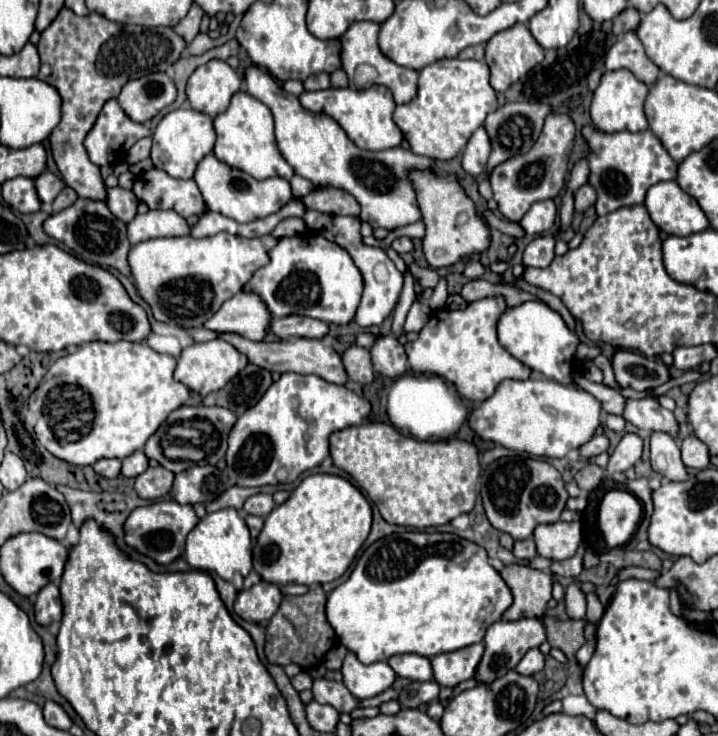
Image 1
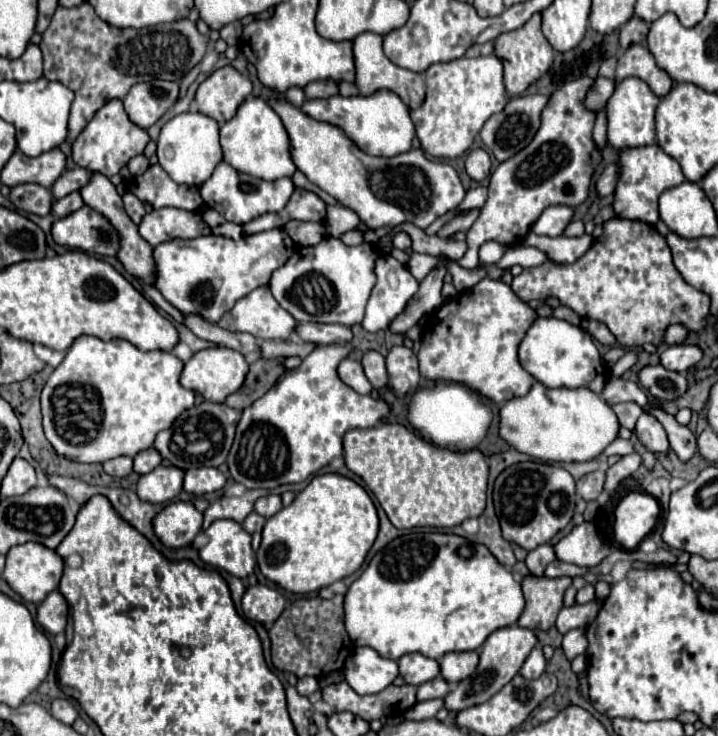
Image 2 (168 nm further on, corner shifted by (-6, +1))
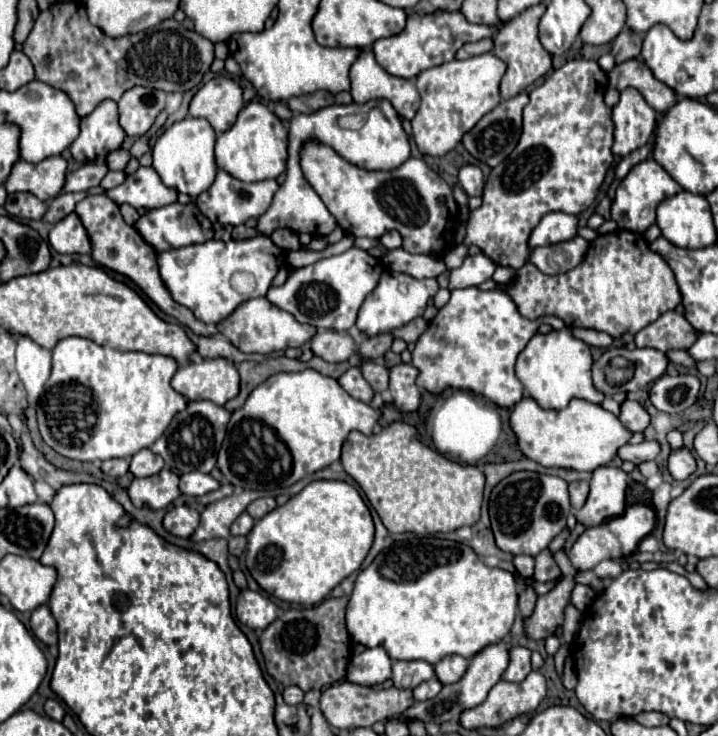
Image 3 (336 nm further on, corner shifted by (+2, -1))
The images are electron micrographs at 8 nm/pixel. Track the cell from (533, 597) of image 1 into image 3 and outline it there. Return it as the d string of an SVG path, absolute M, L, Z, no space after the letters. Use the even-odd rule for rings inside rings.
M566 573L552 591L538 597L536 611L524 621L524 631L528 637L546 639L556 633L556 629L564 623L564 609L570 605L570 593L574 585L574 573Z

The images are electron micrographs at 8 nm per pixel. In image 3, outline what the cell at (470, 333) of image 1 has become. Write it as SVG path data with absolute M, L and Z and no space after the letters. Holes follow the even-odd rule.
M498 285L492 291L480 291L476 287L454 289L450 301L428 323L428 329L416 341L416 347L412 351L412 365L418 369L416 385L434 395L440 395L444 389L468 389L472 393L486 397L488 401L496 403L498 407L506 407L506 409L514 407L524 395L524 387L514 373L516 357L528 345L528 341L536 335L538 327L544 323L550 325L552 329L564 327L564 321L553 315L542 316L536 321L522 317L504 285Z

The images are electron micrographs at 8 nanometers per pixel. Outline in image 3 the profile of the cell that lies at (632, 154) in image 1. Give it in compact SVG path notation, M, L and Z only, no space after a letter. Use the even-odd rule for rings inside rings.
M646 159L644 163L636 165L626 175L626 179L620 183L620 187L616 189L616 197L614 197L614 203L612 203L612 219L624 231L644 233L650 225L656 223L658 203L676 195L678 191L680 191L680 185L654 159Z

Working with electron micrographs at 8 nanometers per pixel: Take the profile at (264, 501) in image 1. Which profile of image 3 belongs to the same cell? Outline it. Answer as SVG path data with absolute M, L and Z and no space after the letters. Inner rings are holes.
M262 497L262 499L256 499L248 505L248 513L258 521L260 517L264 517L266 513L270 513L272 509L276 507L276 501L274 497Z

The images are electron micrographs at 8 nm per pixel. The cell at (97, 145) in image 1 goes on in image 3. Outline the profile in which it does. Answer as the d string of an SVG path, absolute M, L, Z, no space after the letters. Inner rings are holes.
M106 99L80 123L80 135L70 145L76 161L102 163L108 153L122 147L126 133L118 125L116 103Z

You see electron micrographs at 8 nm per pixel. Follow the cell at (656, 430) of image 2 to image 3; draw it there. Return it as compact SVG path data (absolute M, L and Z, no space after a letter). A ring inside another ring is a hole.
M630 399L620 403L620 415L618 415L618 419L620 419L620 423L624 427L628 427L634 433L644 431L648 427L648 423L650 423L650 417L644 411L644 407L638 401L630 401Z

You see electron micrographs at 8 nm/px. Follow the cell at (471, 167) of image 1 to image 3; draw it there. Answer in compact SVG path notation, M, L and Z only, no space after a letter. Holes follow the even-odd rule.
M476 165L462 167L458 173L458 183L468 197L480 197L484 191L484 175Z

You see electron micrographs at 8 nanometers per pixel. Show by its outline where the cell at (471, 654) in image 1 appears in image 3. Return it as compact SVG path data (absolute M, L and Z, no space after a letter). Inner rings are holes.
M448 655L436 663L434 671L436 677L446 685L446 683L456 683L466 673L466 667L468 667L468 659L460 655Z

